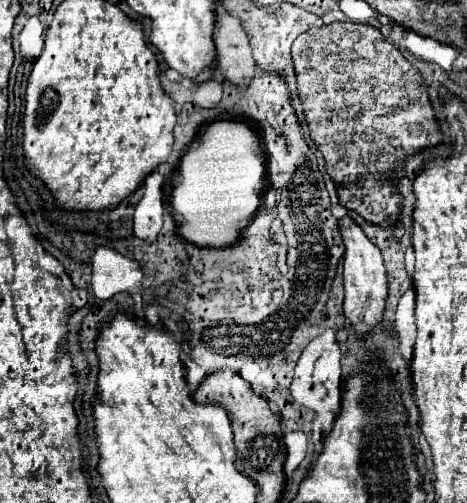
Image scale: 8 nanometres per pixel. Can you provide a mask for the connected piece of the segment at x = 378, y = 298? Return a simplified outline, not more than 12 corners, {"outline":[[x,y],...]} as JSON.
{"outline":[[346,214],[344,316],[358,334],[382,322],[382,254]]}

